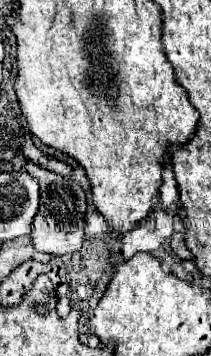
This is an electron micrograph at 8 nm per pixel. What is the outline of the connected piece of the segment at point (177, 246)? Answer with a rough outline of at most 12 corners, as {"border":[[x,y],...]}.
{"border":[[182,232],[172,234],[172,252],[180,258],[192,258],[184,246]]}

